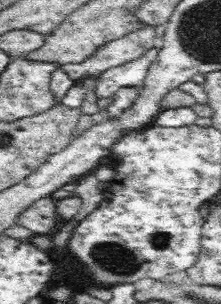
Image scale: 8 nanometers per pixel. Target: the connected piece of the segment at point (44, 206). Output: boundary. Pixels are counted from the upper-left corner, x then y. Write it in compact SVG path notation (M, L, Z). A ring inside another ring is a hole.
M51 197L35 201L28 209L20 213L16 223L29 229L34 235L52 236L57 227L55 200Z

